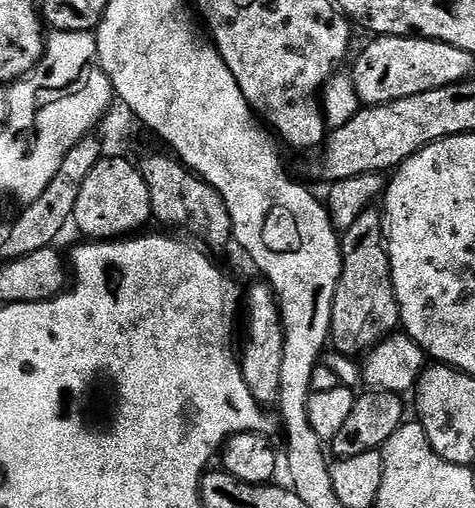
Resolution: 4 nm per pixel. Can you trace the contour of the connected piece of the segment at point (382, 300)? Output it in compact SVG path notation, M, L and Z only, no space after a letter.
M370 208L351 224L341 235L341 275L335 292L335 304L331 308L331 335L332 349L341 354L350 356L364 356L374 350L379 343L388 338L401 326L401 309L395 296L389 251L387 249L387 227L380 213Z

